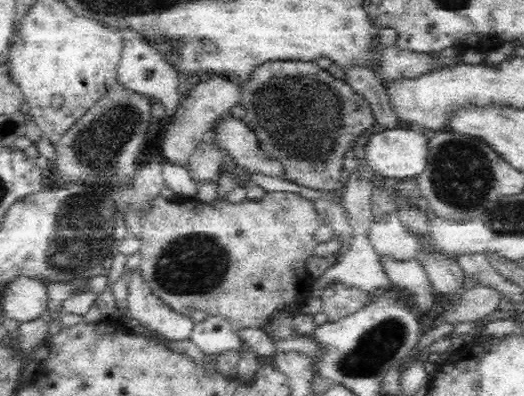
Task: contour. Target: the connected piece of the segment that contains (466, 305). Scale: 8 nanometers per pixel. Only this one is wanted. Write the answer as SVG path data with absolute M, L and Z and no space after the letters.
M477 281L465 293L465 299L460 301L459 307L453 312L453 307L445 305L445 311L434 321L435 325L443 322L467 321L476 322L477 319L495 310L502 298L501 291L491 285L483 285Z

